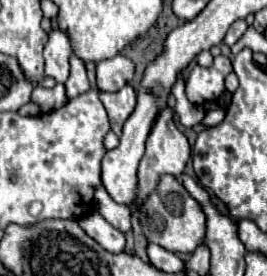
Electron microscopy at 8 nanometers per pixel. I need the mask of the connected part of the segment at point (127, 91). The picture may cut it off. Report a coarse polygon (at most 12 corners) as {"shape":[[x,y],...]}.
{"shape":[[131,85],[99,93],[111,129],[119,135],[137,97]]}

